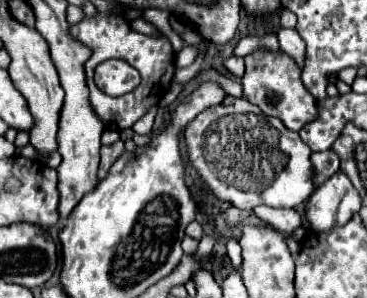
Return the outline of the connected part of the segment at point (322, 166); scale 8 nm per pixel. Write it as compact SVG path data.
M331 149L313 153L311 159L313 159L313 165L315 165L315 173L317 173L317 185L323 183L325 177L331 177L335 171L339 171L339 157Z

